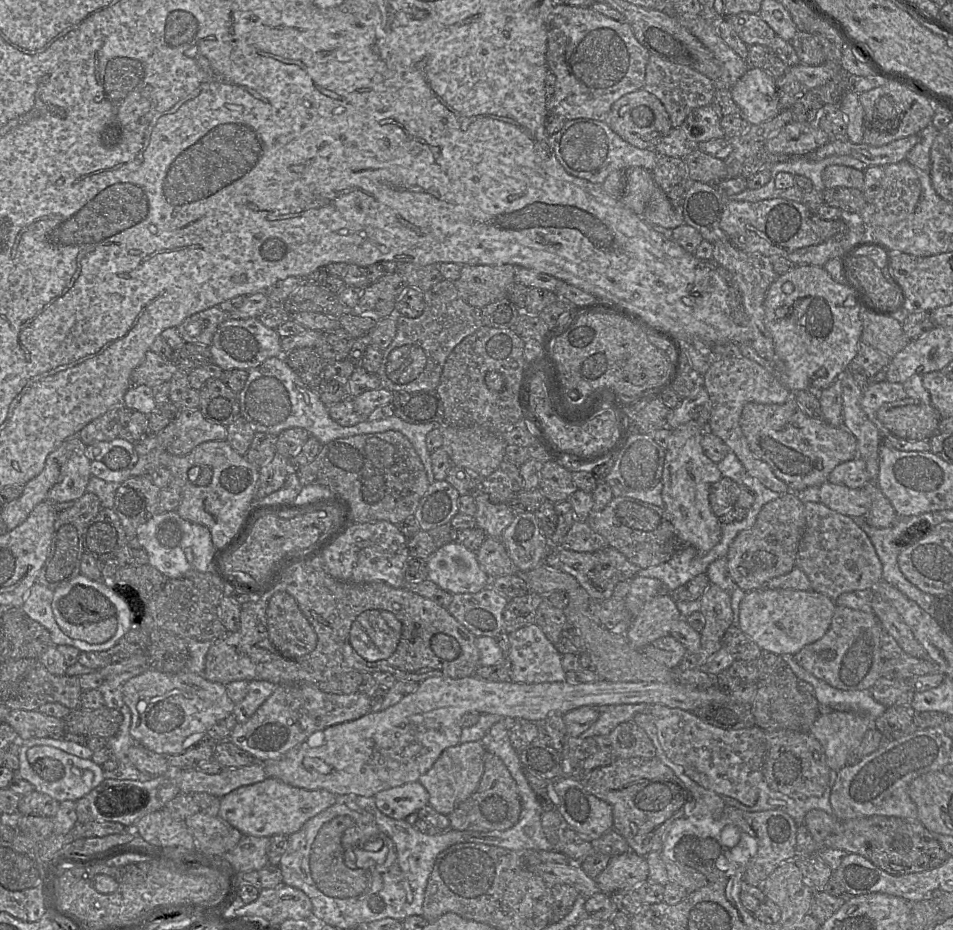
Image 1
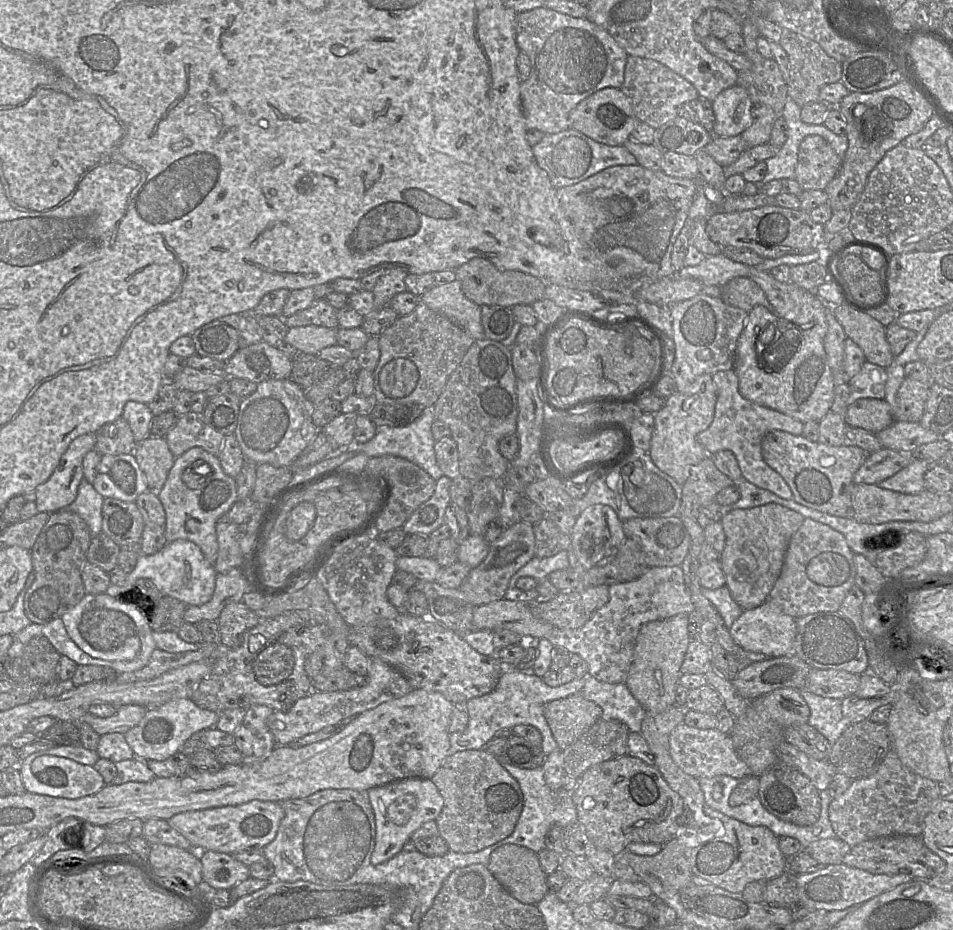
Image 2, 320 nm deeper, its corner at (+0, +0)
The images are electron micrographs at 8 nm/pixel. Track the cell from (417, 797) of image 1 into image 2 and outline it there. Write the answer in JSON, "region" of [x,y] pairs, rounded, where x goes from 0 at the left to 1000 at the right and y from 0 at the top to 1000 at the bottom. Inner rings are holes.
{"region":[[[427,837],[386,851],[393,876],[395,901],[389,919],[391,930],[401,929],[423,914],[431,898],[445,885],[458,882],[466,867],[459,845],[449,837]]]}

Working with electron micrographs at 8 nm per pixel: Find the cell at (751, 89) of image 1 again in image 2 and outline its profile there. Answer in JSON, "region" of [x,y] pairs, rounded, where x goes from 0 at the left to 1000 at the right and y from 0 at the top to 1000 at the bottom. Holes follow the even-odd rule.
{"region":[[[775,91],[756,99],[747,109],[750,132],[747,144],[750,147],[776,145],[789,132],[790,111],[783,96]]]}

